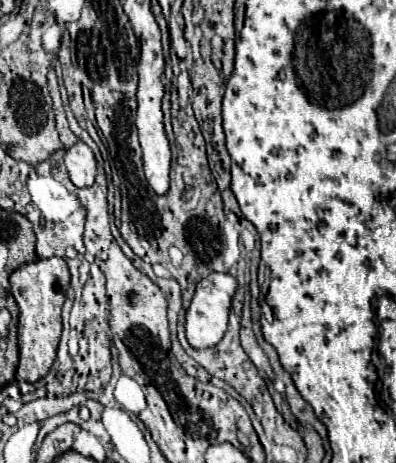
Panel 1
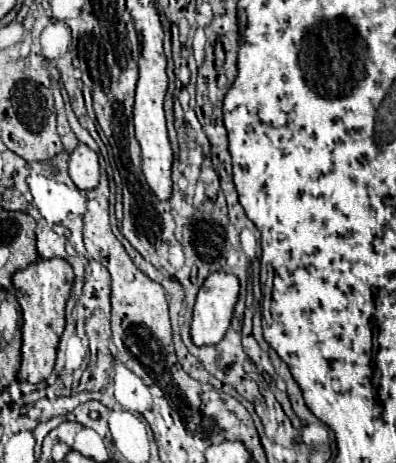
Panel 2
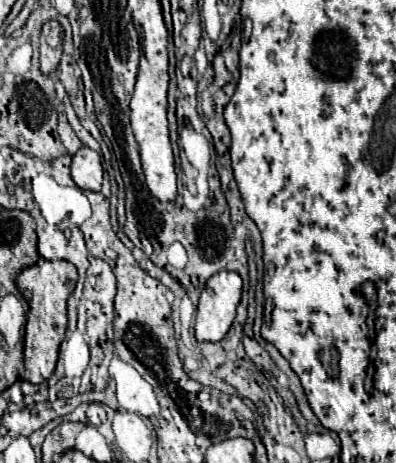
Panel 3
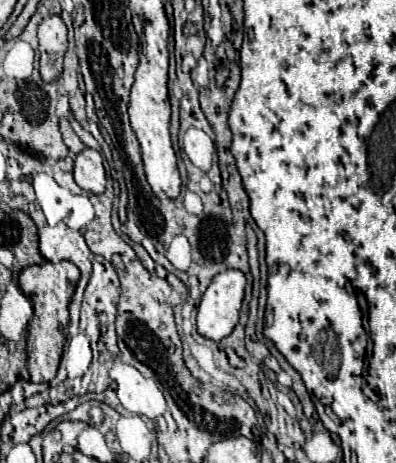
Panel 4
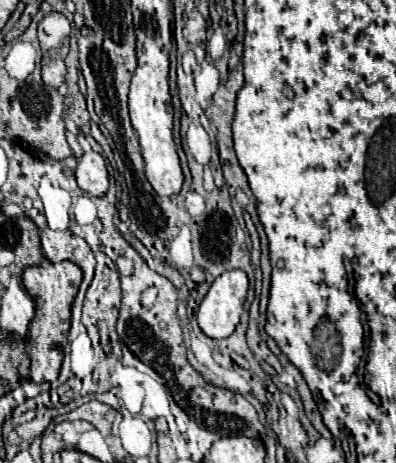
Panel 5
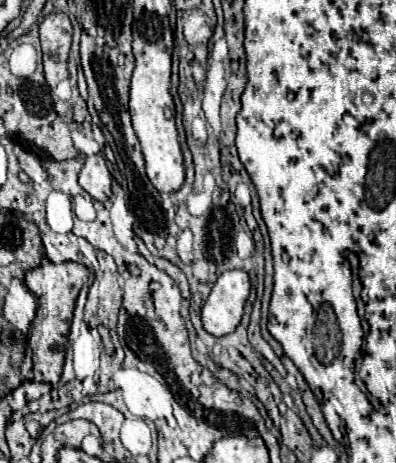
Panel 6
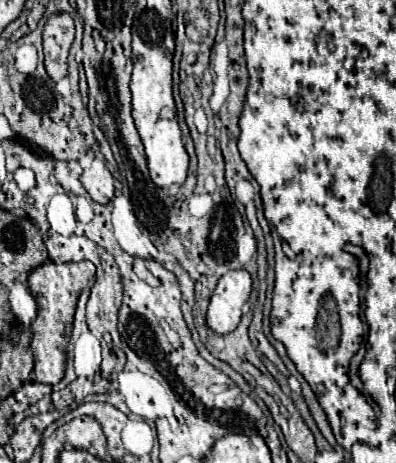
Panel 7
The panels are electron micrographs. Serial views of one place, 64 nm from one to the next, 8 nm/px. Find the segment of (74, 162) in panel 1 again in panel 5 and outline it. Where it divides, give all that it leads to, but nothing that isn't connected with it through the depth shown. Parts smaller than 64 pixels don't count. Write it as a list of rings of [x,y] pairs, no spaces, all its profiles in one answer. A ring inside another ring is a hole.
[[[96,152],[84,154],[78,160],[76,182],[90,196],[102,198],[108,192],[108,170],[106,170],[104,158],[100,154],[96,154]]]

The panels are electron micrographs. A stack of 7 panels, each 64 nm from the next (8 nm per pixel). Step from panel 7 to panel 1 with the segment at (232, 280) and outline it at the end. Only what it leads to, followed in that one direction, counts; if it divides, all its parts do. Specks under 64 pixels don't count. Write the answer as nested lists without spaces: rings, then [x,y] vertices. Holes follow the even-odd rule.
[[[212,272],[202,282],[198,282],[196,294],[186,312],[186,338],[194,348],[210,348],[222,340],[228,328],[228,314],[230,314],[230,304],[236,288],[238,288],[238,282],[234,276],[218,274],[218,272]]]

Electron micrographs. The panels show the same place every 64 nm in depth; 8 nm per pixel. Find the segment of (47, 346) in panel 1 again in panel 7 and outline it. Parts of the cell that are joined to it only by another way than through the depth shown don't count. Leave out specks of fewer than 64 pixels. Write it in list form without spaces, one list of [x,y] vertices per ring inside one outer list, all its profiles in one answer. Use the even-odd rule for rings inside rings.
[[[46,260],[40,268],[36,268],[30,278],[30,290],[38,304],[38,318],[32,322],[32,352],[34,352],[35,381],[56,386],[66,372],[66,348],[72,334],[72,320],[80,292],[88,286],[96,268],[92,262],[70,262],[70,264],[54,264]]]

